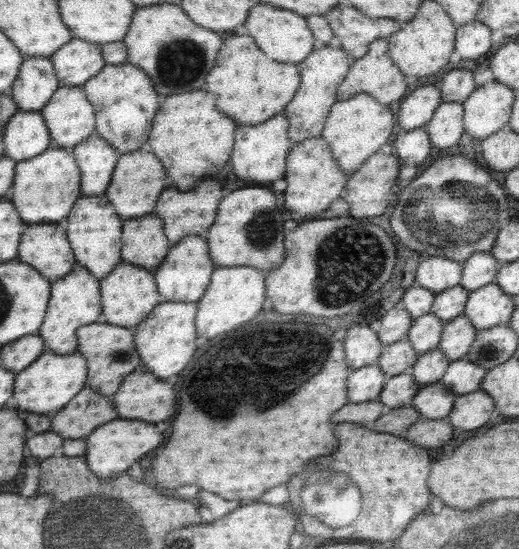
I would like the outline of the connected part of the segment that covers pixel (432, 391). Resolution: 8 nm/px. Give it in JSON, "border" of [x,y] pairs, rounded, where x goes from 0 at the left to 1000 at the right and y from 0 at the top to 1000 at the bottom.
{"border":[[[850,696],[811,703],[798,719],[790,740],[798,741],[817,763],[859,763],[859,754],[875,740],[875,718]]]}

